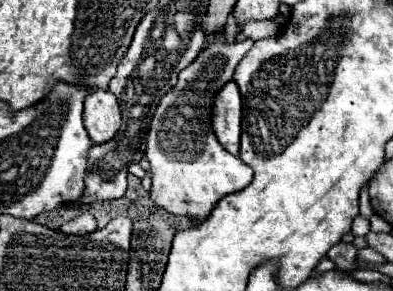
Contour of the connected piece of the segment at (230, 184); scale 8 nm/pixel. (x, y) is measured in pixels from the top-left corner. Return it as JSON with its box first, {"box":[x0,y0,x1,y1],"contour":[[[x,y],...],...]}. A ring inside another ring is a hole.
{"box":[147,40,253,222],"contour":[[[253,40],[223,44],[207,44],[201,54],[181,74],[173,90],[169,90],[157,106],[147,134],[147,160],[151,162],[151,200],[175,214],[203,222],[213,206],[227,194],[243,190],[253,170],[239,158],[229,154],[213,134],[211,104],[215,94],[233,78],[241,58],[249,52]]]}

